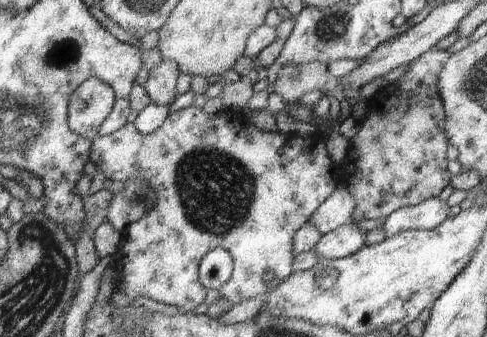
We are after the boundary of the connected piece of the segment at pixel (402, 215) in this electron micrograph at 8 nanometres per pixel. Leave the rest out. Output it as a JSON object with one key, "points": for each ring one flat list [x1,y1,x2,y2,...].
{"points":[[432,197,419,205,404,207,393,212,380,227,386,240,407,230,435,229,448,217,450,217,450,206,446,201]]}

